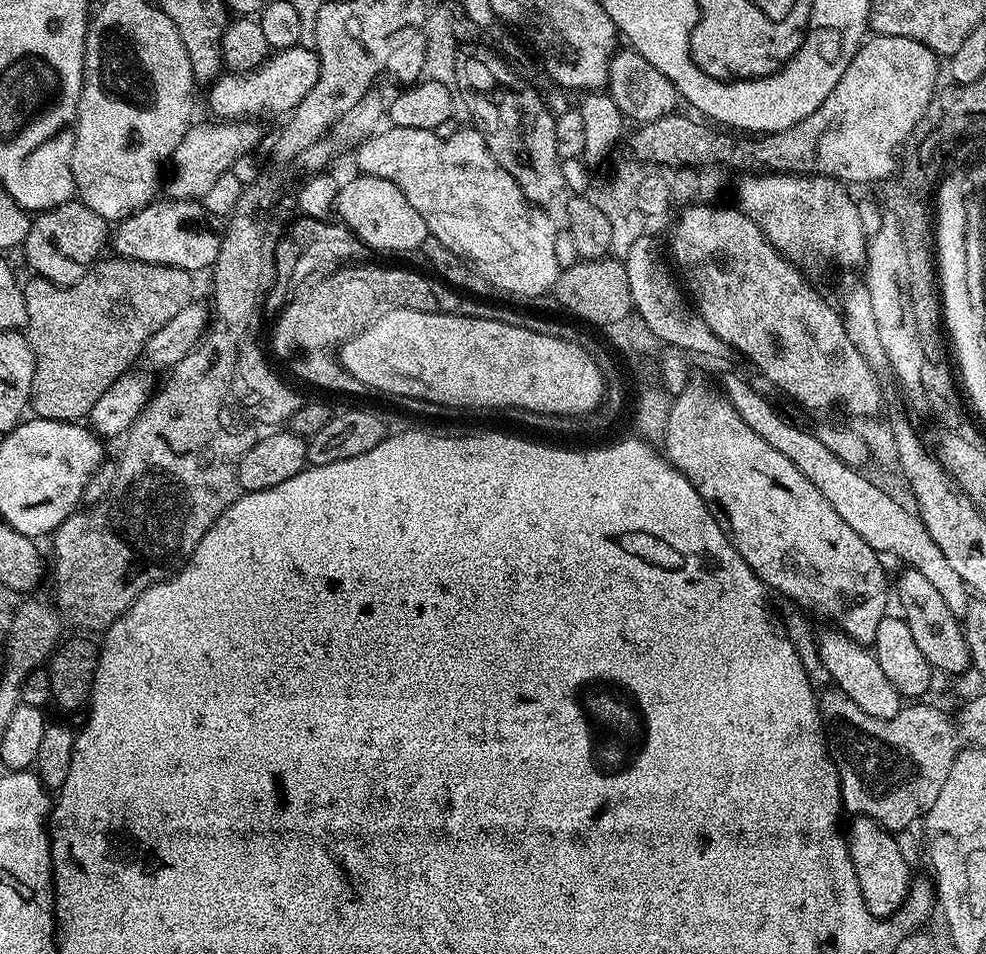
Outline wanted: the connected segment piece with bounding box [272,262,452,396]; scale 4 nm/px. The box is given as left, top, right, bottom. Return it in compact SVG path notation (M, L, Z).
M369 262L341 266L320 279L315 281L317 284L313 288L305 287L291 297L289 304L275 317L272 348L278 359L293 359L293 370L306 383L325 388L328 392L345 392L348 396L356 396L365 391L364 383L348 373L340 365L339 359L328 351L332 344L334 348L363 332L385 306L452 316L452 308L444 308L436 297L435 279L431 275L411 272L408 268L379 268L375 262Z

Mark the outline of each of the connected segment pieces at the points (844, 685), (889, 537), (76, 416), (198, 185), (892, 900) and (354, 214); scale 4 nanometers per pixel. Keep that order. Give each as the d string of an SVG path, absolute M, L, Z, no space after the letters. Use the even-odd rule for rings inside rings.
M835 626L825 629L824 633L820 632L816 636L816 644L822 662L830 670L832 684L844 692L846 698L852 699L860 709L866 710L866 714L874 718L889 720L897 716L902 707L902 697L898 690L894 690L890 678L882 674L882 666L878 666L875 651L871 647L859 644Z
M728 372L720 380L719 387L725 397L738 410L738 414L778 454L785 458L790 458L806 478L810 478L812 485L822 493L822 498L834 506L834 511L878 554L885 557L893 556L896 560L901 560L901 565L918 570L918 574L924 575L942 594L942 599L946 601L946 606L957 618L963 617L964 605L966 603L966 585L962 578L958 578L958 573L949 565L946 555L939 550L937 543L931 538L926 530L926 526L911 507L903 508L890 493L884 488L879 488L872 480L867 480L865 474L859 468L846 466L842 458L834 458L834 453L822 442L818 442L815 431L803 432L800 428L795 428L774 405L767 399L765 393L754 390L751 379L739 376L736 372Z
M107 258L101 259L99 262L91 265L81 276L78 282L73 284L55 284L42 276L33 275L29 284L23 285L24 301L26 302L26 314L28 322L26 325L26 335L28 337L28 345L32 347L34 353L34 362L36 369L34 370L34 382L32 383L32 398L30 408L39 419L42 420L67 420L69 422L83 421L94 410L94 402L98 402L98 398L102 398L102 394L110 386L114 386L114 382L118 382L118 378L127 376L132 364L135 360L139 361L144 355L144 347L146 342L150 342L150 338L154 338L154 334L158 334L158 330L162 330L162 326L166 326L166 322L170 322L170 318L175 318L181 310L186 310L188 304L193 303L192 296L192 280L193 273L175 268L174 266L162 266L161 264L151 264L150 262L138 262L137 260L126 260L123 258Z
M251 119L226 120L212 122L216 124L193 123L188 133L178 142L178 150L174 150L170 161L172 177L167 177L167 195L174 200L200 200L210 190L210 186L223 172L231 170L238 158L249 155L252 147L260 140L259 123Z
M857 816L851 822L853 824L846 828L846 843L868 915L872 918L891 918L908 897L910 865L906 858L902 858L899 839L889 829L868 816Z
M356 174L353 180L339 185L339 192L334 207L339 223L344 224L373 253L376 252L416 252L428 237L426 222L422 222L422 214L406 202L406 194L394 186L394 182L386 182L386 178L374 178Z

